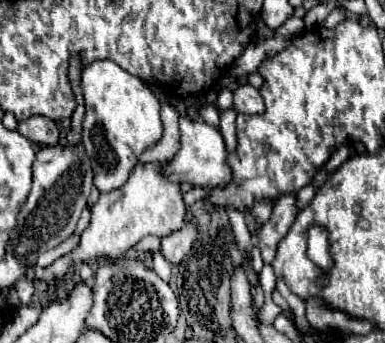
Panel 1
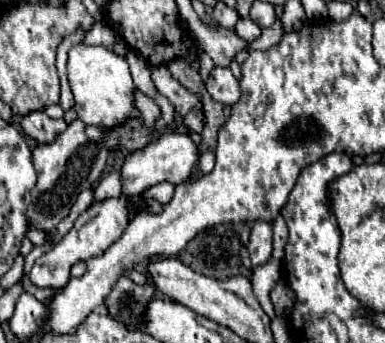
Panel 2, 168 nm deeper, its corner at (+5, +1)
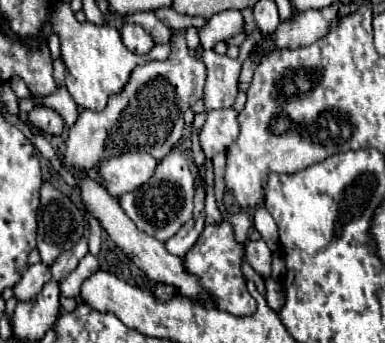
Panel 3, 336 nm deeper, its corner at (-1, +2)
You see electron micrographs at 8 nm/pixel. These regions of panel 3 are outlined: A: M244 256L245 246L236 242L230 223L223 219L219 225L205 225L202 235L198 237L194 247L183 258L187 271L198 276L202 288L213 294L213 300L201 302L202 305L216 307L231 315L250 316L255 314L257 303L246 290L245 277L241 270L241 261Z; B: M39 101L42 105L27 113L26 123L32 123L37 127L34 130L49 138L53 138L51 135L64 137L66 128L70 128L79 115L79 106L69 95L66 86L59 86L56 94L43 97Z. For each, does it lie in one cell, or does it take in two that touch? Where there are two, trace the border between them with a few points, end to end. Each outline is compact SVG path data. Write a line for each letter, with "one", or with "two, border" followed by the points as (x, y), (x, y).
A: one
B: two, border (42, 105), (53, 108), (62, 118), (66, 127)

